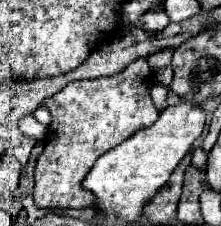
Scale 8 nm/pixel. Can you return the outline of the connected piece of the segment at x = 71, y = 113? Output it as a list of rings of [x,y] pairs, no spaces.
[[[136,58],[114,76],[92,80],[88,84],[88,96],[52,96],[44,100],[44,106],[52,114],[52,122],[44,152],[34,166],[34,202],[38,208],[90,208],[96,204],[94,194],[82,188],[82,180],[92,170],[94,162],[134,132],[152,126],[160,116],[150,98],[152,78],[154,72],[148,60]]]

